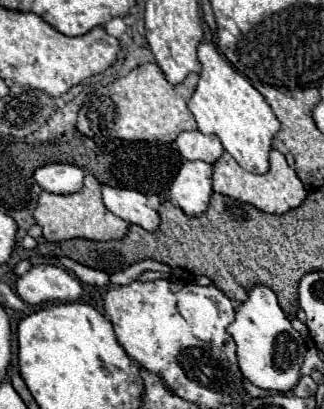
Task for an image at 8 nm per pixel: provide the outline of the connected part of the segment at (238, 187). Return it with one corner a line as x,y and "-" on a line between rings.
278,150
270,152
270,170
266,174
262,174
262,176
242,170
228,152
224,152
214,162
212,170
214,170
214,176
212,176
212,180
214,180
214,192
220,192
224,196
248,202
248,204
256,206
258,210
264,210
264,212
270,212
270,214
284,214
290,208
300,206
304,202
306,194
308,194
306,188
304,188
304,184
298,180
296,172
286,164
286,158

